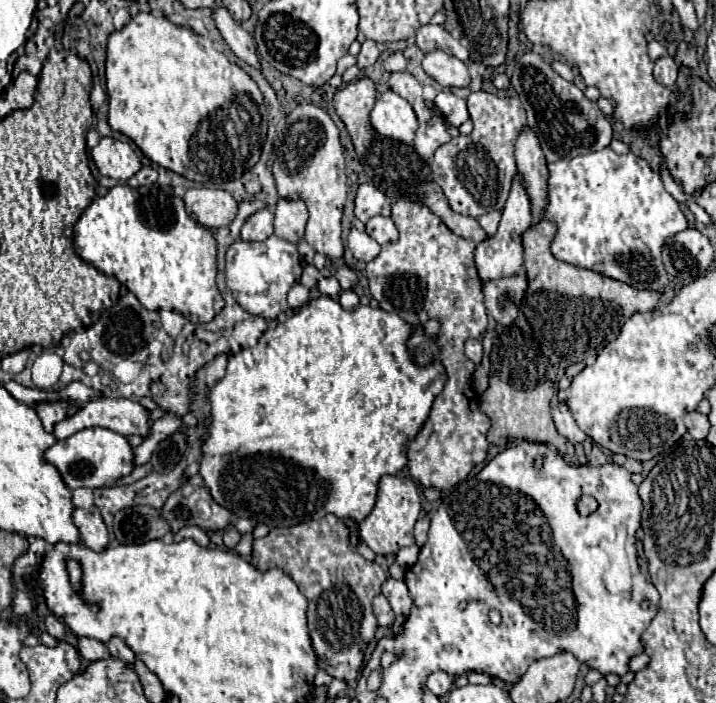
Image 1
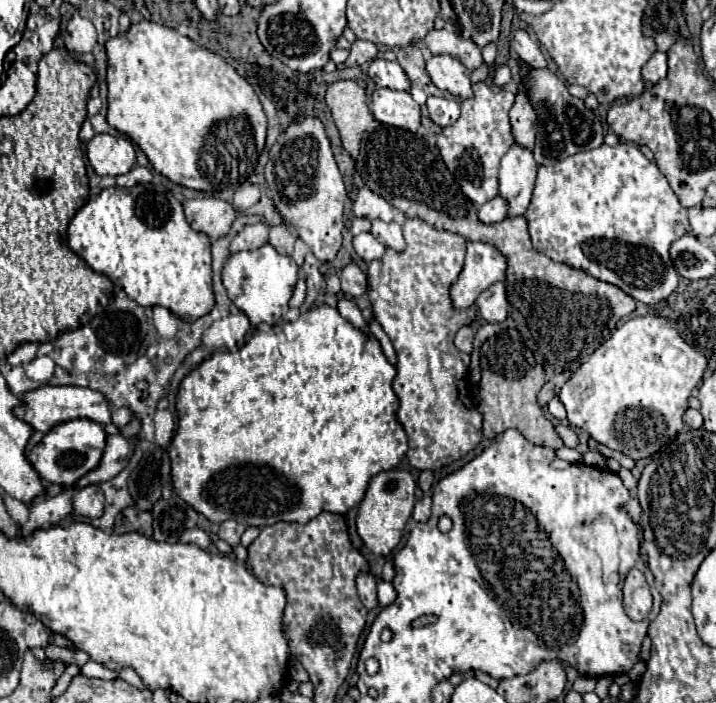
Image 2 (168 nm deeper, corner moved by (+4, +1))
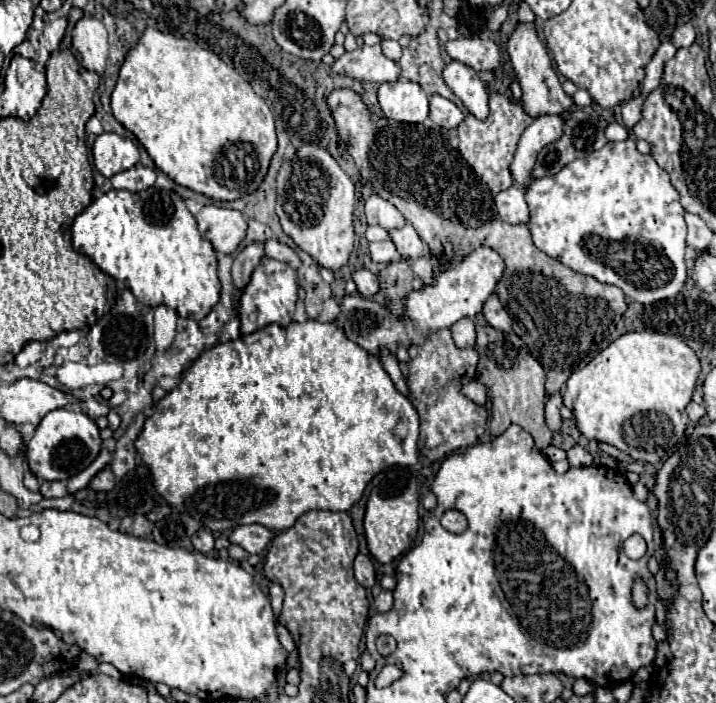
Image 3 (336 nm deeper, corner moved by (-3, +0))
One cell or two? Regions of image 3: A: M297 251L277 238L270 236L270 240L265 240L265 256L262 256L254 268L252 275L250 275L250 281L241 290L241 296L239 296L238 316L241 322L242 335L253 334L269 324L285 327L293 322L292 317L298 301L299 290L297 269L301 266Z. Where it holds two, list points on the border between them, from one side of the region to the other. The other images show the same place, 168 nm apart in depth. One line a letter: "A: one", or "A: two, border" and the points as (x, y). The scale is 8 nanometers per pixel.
A: two, border (265, 255), (285, 261), (296, 270)

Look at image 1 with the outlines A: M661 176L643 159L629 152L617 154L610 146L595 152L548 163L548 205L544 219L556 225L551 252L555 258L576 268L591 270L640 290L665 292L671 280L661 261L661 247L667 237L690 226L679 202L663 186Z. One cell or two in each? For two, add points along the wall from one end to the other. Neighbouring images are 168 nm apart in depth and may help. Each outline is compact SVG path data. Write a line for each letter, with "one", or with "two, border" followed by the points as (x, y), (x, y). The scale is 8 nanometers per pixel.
A: one

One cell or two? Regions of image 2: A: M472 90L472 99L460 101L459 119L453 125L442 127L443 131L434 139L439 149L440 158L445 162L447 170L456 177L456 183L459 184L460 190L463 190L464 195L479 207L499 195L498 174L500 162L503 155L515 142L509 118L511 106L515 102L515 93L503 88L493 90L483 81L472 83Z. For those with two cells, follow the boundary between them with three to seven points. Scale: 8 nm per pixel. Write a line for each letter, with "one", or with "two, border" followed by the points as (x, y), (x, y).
A: one

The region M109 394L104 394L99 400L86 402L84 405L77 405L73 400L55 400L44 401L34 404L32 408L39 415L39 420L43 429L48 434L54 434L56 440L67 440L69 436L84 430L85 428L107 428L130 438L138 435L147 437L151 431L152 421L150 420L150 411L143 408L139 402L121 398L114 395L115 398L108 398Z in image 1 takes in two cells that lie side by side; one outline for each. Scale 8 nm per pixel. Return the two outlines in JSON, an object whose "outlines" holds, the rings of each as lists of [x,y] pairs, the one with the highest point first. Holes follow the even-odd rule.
{"outlines":[[[[106,393],[99,400],[88,401],[84,405],[80,405],[79,412],[55,425],[53,434],[56,440],[67,440],[69,436],[79,432],[79,430],[95,427],[107,428],[107,430],[117,432],[117,434],[126,436],[126,438],[130,438],[135,434],[147,437],[152,426],[150,411],[147,408],[143,408],[139,402],[121,398],[117,395],[114,395],[115,398],[108,398],[108,396],[109,394]]],[[[55,400],[39,402],[32,408],[38,413],[45,432],[52,434],[55,425],[79,412],[80,405],[77,405],[73,400]]]]}

